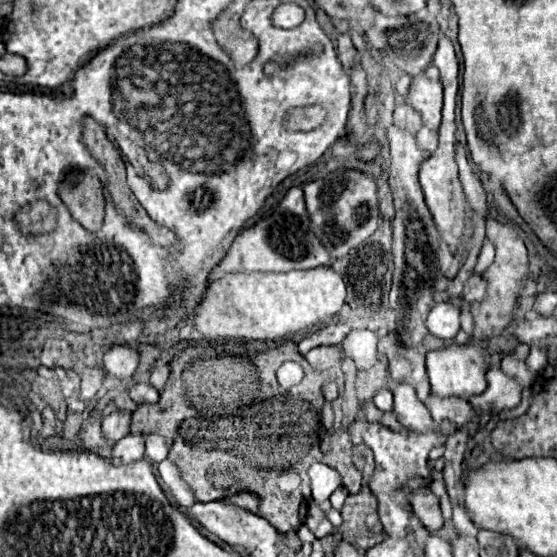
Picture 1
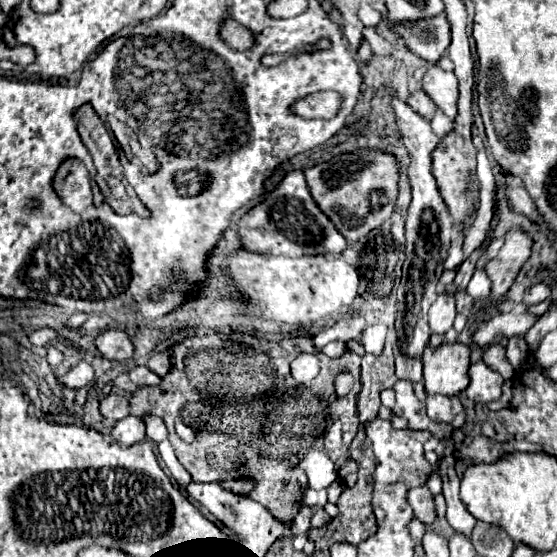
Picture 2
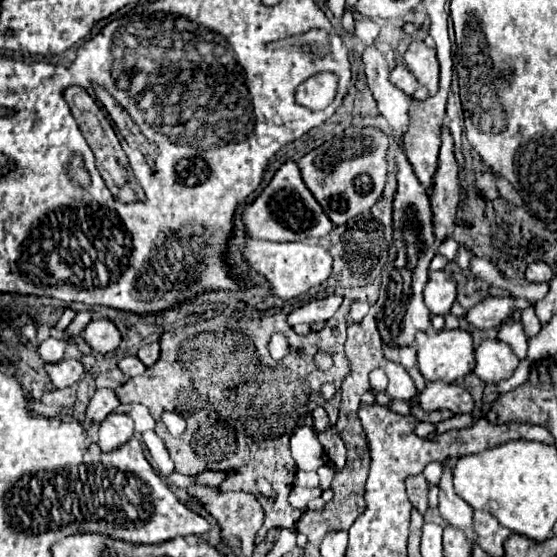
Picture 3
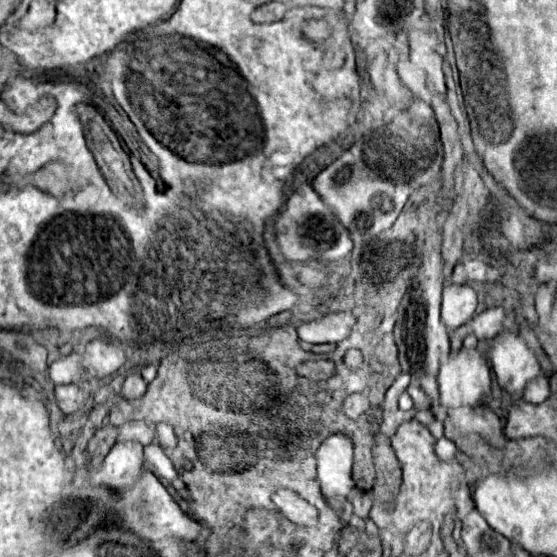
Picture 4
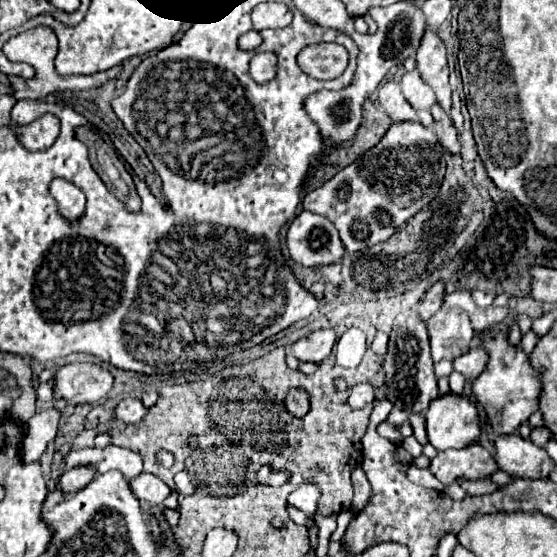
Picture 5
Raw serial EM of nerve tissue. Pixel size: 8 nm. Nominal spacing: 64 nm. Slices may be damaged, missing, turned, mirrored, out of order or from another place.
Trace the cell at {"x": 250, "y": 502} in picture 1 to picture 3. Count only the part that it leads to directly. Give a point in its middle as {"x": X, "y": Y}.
{"x": 214, "y": 479}

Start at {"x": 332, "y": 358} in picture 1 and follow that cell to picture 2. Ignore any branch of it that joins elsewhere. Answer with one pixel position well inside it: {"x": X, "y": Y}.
{"x": 336, "y": 350}

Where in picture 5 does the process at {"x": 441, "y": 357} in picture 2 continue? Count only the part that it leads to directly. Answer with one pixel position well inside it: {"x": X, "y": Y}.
{"x": 453, "y": 422}

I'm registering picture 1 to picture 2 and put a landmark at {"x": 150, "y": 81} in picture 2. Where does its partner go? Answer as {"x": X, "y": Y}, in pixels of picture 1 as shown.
{"x": 153, "y": 92}

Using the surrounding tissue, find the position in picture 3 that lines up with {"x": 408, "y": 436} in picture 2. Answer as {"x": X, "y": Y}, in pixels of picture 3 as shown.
{"x": 401, "y": 416}

